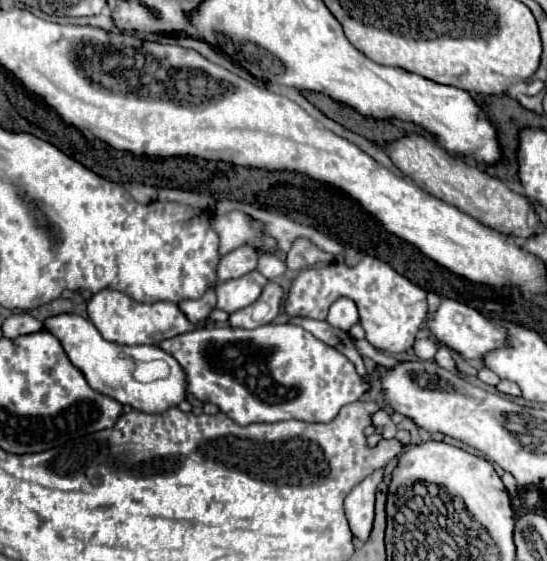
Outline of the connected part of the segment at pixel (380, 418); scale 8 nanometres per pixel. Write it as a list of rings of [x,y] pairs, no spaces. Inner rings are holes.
[[[384,409],[377,411],[372,416],[372,425],[376,427],[379,426],[383,439],[392,439],[397,432],[396,425],[393,423],[391,417],[386,413]],[[391,429],[394,429],[392,431],[392,437],[388,437],[391,436]]]

